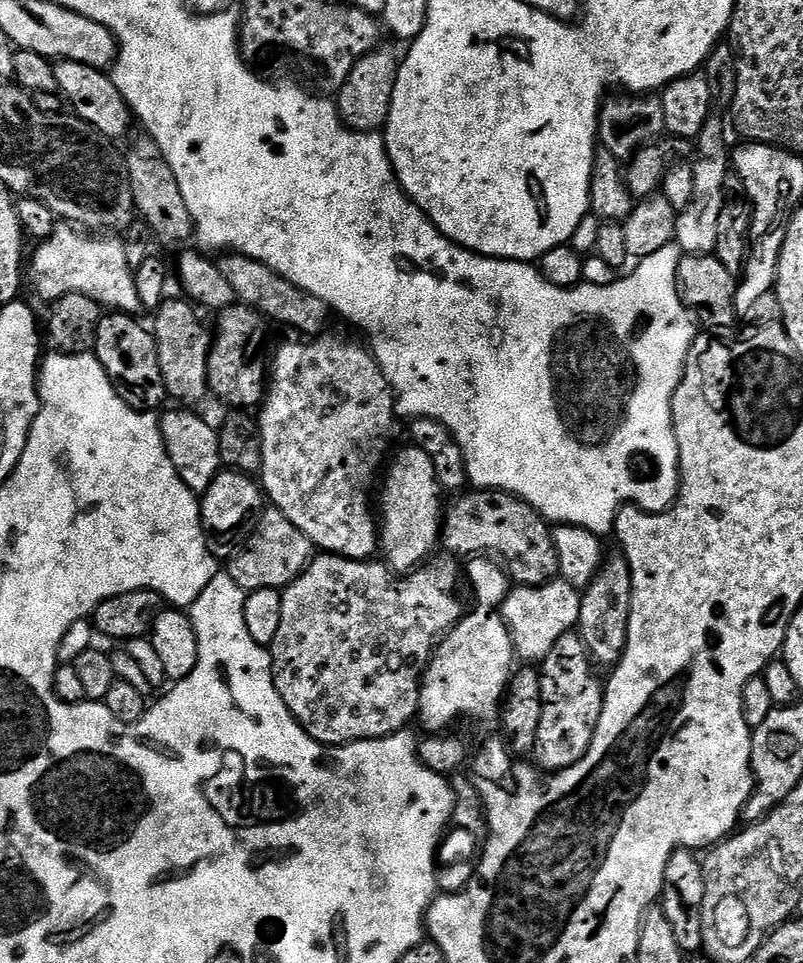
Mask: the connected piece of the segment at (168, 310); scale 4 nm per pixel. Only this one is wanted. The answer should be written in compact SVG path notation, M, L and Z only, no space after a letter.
M179 298L171 304L165 302L160 305L156 316L154 335L158 346L158 362L162 366L164 390L172 396L177 405L196 406L205 395L209 395L208 387L208 351L212 348L213 337L204 329L200 321L201 313L187 299Z

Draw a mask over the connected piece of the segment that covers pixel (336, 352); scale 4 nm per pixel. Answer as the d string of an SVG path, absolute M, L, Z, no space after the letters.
M321 334L315 338L292 338L296 340L286 341L277 350L276 357L273 360L271 357L266 391L258 408L258 413L260 412L258 423L262 438L262 466L258 473L258 480L271 507L286 514L286 518L290 518L290 522L294 522L294 526L298 526L298 530L302 530L302 534L306 534L306 538L310 538L321 553L344 556L347 560L370 560L378 552L378 516L374 511L374 489L381 479L382 469L390 456L388 447L392 444L392 431L396 428L396 420L398 421L396 397L379 362L363 343L355 344L352 340L339 340L336 336L328 335Z

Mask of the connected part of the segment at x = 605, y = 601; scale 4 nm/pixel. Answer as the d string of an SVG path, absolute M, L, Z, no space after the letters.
M619 550L609 551L605 555L604 563L600 565L599 574L587 588L583 589L580 597L578 631L582 642L588 647L588 653L597 665L614 666L622 658L628 637L631 601L632 575L628 559Z

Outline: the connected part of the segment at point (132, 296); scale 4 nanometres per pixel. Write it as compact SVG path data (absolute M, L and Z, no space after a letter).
M56 226L53 233L45 240L35 245L36 253L30 256L30 272L32 268L32 284L36 292L47 302L55 302L66 294L86 294L94 298L105 309L115 310L125 314L136 314L141 311L136 277L134 271L127 265L125 241L120 238L97 238L92 234L85 234L72 226Z

